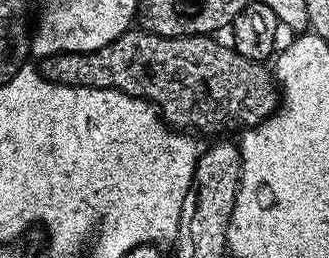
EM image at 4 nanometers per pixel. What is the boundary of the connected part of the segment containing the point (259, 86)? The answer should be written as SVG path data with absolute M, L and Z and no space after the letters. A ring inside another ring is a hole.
M130 27L103 47L86 53L50 53L39 61L39 72L56 85L86 85L89 89L119 89L132 97L143 97L157 106L170 126L181 131L209 129L217 113L234 117L241 127L249 127L258 119L269 117L279 104L279 86L268 64L239 55L228 44L220 45L213 35L204 37L160 37L140 27Z

